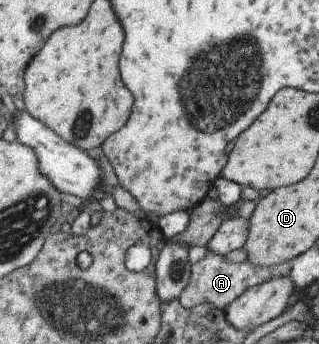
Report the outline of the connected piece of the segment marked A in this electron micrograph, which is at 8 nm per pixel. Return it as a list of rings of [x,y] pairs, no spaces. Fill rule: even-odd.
[[[206,252],[206,256],[192,265],[192,277],[189,286],[183,291],[180,301],[189,309],[197,309],[204,304],[212,304],[219,309],[226,310],[236,299],[245,294],[253,286],[261,285],[275,277],[287,277],[291,275],[291,261],[269,267],[253,265],[251,261],[245,260],[240,263],[229,261],[224,255]]]

